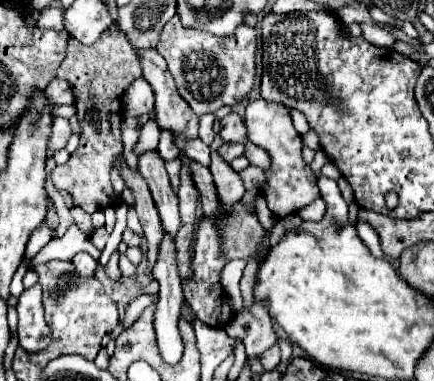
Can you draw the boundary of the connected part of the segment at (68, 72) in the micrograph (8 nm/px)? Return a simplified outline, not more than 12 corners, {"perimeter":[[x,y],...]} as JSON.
{"perimeter":[[115,25],[71,37],[57,77],[73,87],[79,149],[51,171],[87,213],[115,207],[121,99],[141,77]]}

